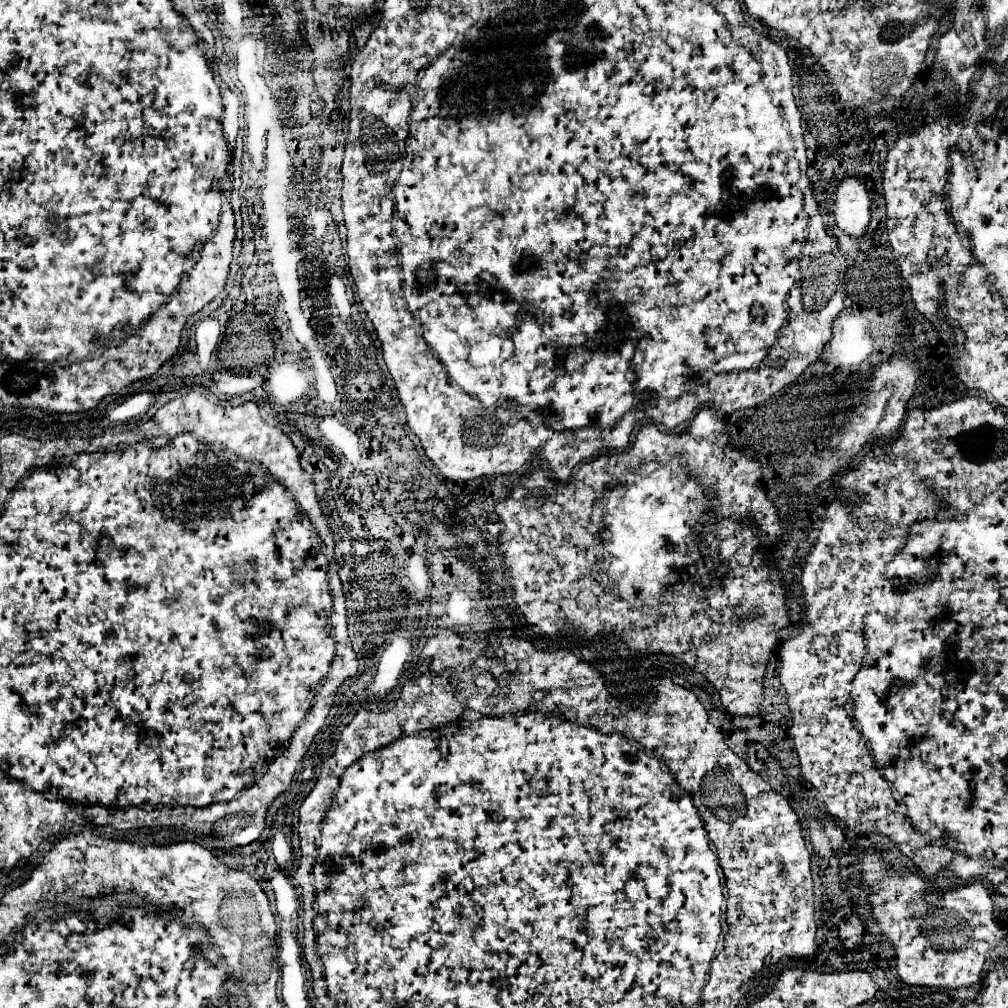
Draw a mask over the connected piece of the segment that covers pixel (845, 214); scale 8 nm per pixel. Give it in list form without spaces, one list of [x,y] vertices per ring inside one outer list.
[[[844,176],[834,190],[834,216],[840,230],[850,236],[864,234],[870,224],[870,196],[860,176]]]

